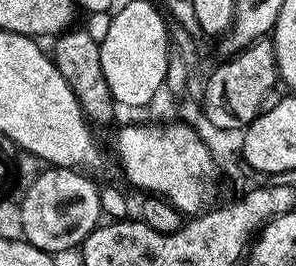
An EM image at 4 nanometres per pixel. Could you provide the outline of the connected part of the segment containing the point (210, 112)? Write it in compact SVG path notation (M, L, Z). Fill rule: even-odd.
M265 37L260 42L254 42L246 50L241 50L230 55L228 62L223 62L207 78L203 86L203 98L201 105L205 116L210 123L220 128L239 128L246 130L251 121L261 112L261 100L269 91L276 89L279 69L277 68L277 56L275 55L275 43L270 37Z

